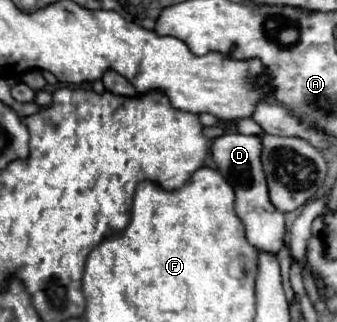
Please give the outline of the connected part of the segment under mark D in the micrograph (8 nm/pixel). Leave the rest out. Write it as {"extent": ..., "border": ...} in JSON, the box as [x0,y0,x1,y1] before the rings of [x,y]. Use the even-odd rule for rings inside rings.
{"extent":[211,131,285,253],"border":[[[237,131],[217,137],[211,145],[211,157],[219,173],[235,191],[235,211],[245,225],[247,241],[259,249],[275,253],[281,249],[285,239],[285,215],[273,207],[269,201],[269,191],[265,185],[265,171],[261,169],[261,137],[241,135]]]}

